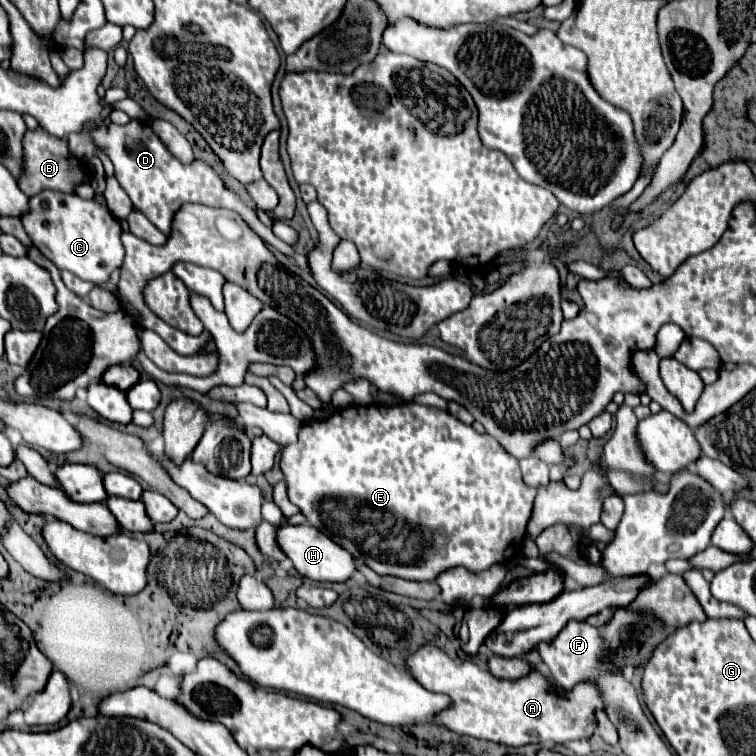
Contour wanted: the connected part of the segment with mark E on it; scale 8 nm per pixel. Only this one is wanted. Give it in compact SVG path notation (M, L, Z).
M401 403L401 405L351 405L337 409L325 419L309 419L299 431L299 441L281 449L281 471L287 483L287 495L293 505L307 517L307 521L317 527L331 541L347 549L353 559L361 559L379 575L393 575L409 581L435 581L435 577L451 567L465 567L473 573L481 573L495 563L507 563L521 549L527 535L525 527L531 517L535 489L527 487L521 479L519 461L511 457L491 435L479 435L471 425L461 423L451 413L431 409L419 403Z

